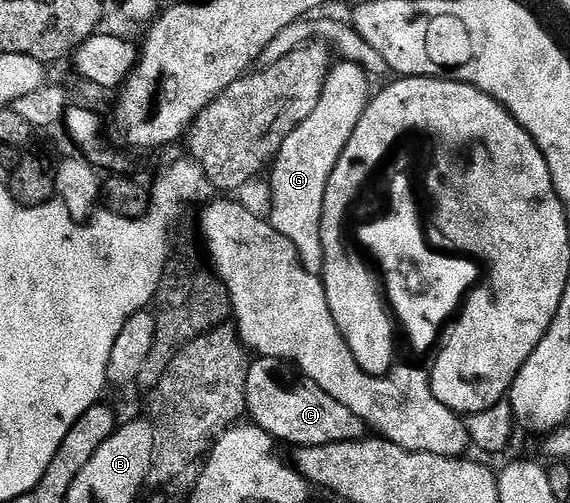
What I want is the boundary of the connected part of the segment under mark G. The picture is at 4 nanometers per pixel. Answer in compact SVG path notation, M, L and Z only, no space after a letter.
M322 20L318 24L318 32L323 36L319 37L350 64L335 63L331 67L320 102L316 102L316 110L312 110L312 114L308 114L308 118L304 118L304 122L288 134L272 161L270 174L268 172L271 186L268 222L292 245L303 261L314 259L314 262L322 259L322 211L330 175L372 99L372 87L366 72L382 81L391 75L388 62L384 62L384 57L377 50L372 50L364 38L360 38L353 23Z

